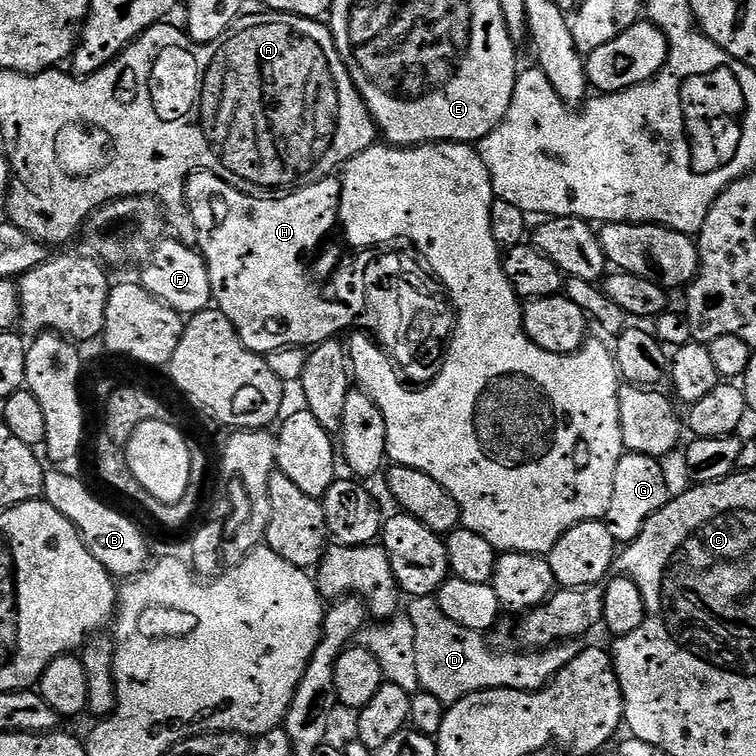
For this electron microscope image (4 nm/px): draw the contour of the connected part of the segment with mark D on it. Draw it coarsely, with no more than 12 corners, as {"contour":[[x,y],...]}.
{"contour":[[413,596],[418,682],[446,706],[491,688],[536,692],[574,639],[495,652],[485,633]]}

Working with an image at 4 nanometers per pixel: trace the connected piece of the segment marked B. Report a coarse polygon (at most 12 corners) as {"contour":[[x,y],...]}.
{"contour":[[45,471],[43,499],[114,578],[150,564],[139,526],[78,477]]}

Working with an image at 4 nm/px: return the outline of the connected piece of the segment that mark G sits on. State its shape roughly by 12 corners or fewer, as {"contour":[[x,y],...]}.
{"contour":[[625,452],[603,518],[617,545],[668,504],[655,456]]}

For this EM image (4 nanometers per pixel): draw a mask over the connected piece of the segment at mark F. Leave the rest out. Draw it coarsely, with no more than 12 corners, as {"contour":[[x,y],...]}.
{"contour":[[161,239],[138,283],[187,318],[213,303],[204,257]]}

